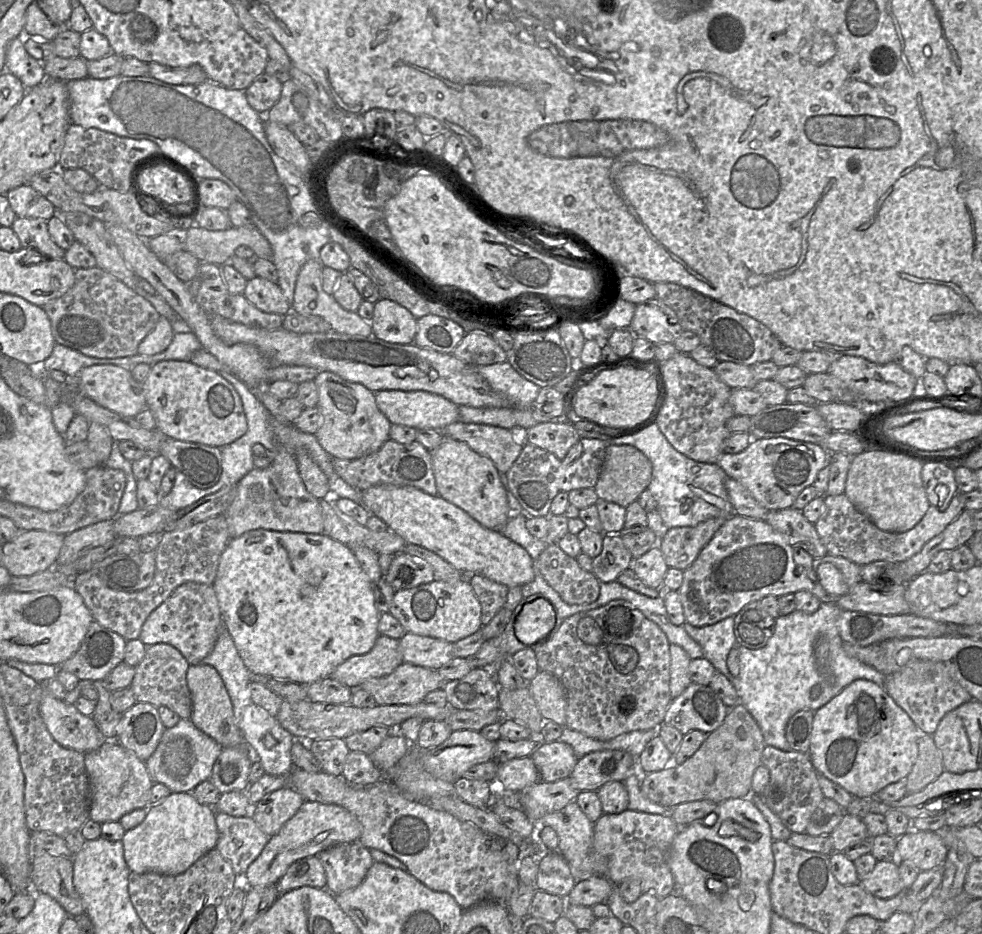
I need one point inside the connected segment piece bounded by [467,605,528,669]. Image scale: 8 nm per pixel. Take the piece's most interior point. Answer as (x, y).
(506, 644)

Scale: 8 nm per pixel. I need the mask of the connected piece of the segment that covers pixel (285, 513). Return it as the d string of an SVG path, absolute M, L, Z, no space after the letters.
M275 445L272 462L267 468L252 469L236 484L236 496L224 515L227 519L230 539L256 529L323 534L320 500L306 489L299 475L294 454L279 445Z

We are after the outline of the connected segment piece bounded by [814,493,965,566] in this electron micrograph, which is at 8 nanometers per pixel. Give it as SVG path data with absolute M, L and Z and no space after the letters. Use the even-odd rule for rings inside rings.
M843 493L824 495L823 511L815 522L816 532L827 554L843 557L859 566L874 561L903 562L918 553L922 547L939 535L965 509L961 493L956 493L944 511L930 505L922 519L910 530L890 533L880 530L861 513Z

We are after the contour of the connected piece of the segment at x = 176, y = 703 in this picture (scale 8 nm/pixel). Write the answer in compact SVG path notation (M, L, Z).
M158 643L147 646L146 655L135 667L135 675L129 688L137 702L150 703L154 707L167 707L180 718L188 720L192 713L192 701L186 675L190 664L175 647Z

